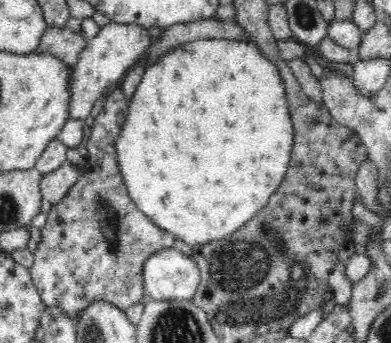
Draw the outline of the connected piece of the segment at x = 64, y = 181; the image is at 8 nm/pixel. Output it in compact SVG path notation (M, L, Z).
M66 160L58 169L51 171L40 180L41 197L46 206L57 204L74 185L81 174L81 169Z

